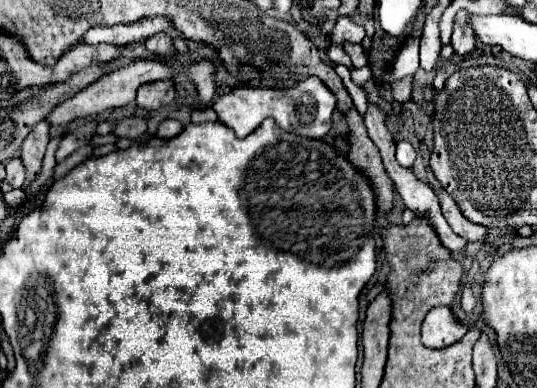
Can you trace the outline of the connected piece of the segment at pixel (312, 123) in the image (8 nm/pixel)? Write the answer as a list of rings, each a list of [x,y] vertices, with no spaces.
[[[307,78],[289,90],[251,88],[251,86],[233,88],[213,102],[213,110],[217,112],[219,120],[225,126],[235,130],[237,138],[245,138],[247,134],[251,134],[265,118],[273,118],[285,132],[293,132],[297,136],[307,138],[323,138],[333,128],[335,96],[327,92],[327,86],[321,80]]]

